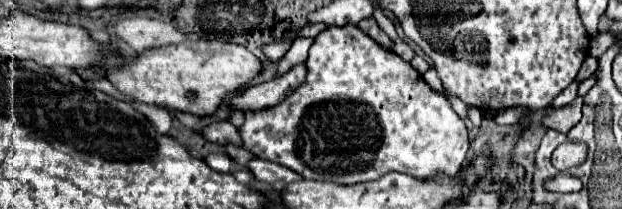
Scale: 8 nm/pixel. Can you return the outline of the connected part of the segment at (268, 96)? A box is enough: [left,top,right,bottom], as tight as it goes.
[229,64,307,110]

